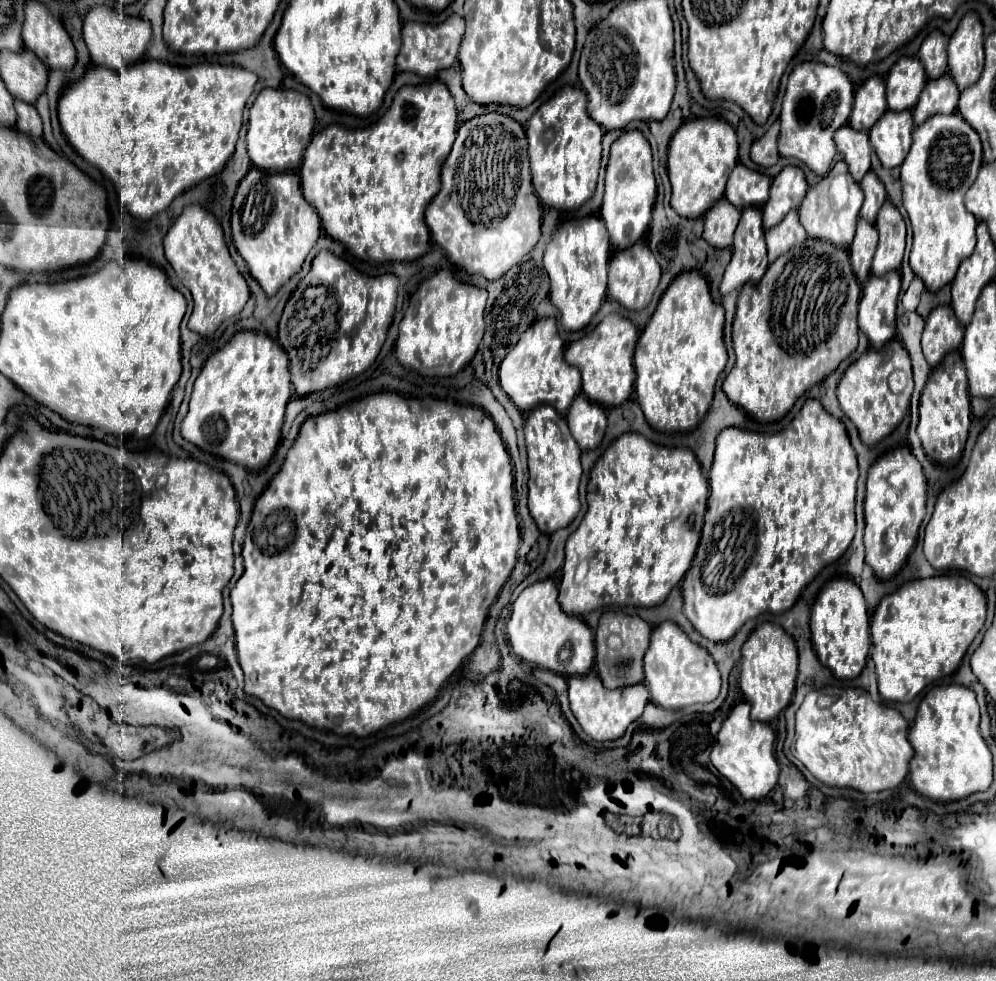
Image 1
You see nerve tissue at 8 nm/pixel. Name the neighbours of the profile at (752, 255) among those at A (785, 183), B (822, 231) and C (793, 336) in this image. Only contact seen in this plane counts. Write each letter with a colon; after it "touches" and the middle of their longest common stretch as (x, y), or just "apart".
A: touches (761, 219)
B: apart
C: touches (754, 283)

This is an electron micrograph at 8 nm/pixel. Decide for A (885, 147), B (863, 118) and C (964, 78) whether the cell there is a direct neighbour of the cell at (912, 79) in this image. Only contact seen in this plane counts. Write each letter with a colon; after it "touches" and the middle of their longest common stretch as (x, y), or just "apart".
A: touches (899, 111)
B: touches (885, 93)
C: apart

